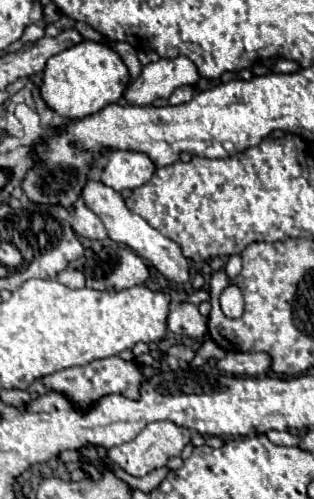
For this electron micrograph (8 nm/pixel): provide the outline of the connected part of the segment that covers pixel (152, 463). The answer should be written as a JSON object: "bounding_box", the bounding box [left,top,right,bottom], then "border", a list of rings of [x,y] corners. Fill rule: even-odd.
{"bounding_box":[108,421,190,477],"border":[[[156,421],[156,423],[150,423],[142,433],[138,433],[132,441],[124,443],[124,445],[118,445],[118,447],[112,447],[108,453],[110,453],[110,459],[122,467],[124,471],[128,471],[130,475],[136,475],[136,477],[144,477],[146,473],[150,473],[152,469],[158,469],[158,467],[164,467],[166,461],[170,457],[178,457],[182,453],[182,449],[190,443],[190,429],[184,429],[180,425],[174,425],[172,421]]]}

